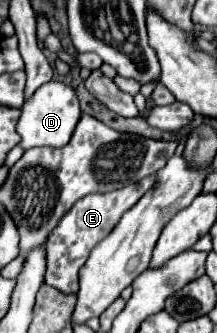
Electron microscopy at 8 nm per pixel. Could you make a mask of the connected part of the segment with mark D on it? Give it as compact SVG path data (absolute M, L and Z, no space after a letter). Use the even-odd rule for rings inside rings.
M47 82L43 84L33 96L31 100L27 100L21 108L21 118L17 122L17 132L21 136L19 146L29 150L35 146L53 146L53 148L61 148L71 140L71 134L77 126L81 118L81 108L79 108L79 100L75 96L75 90L63 82Z

